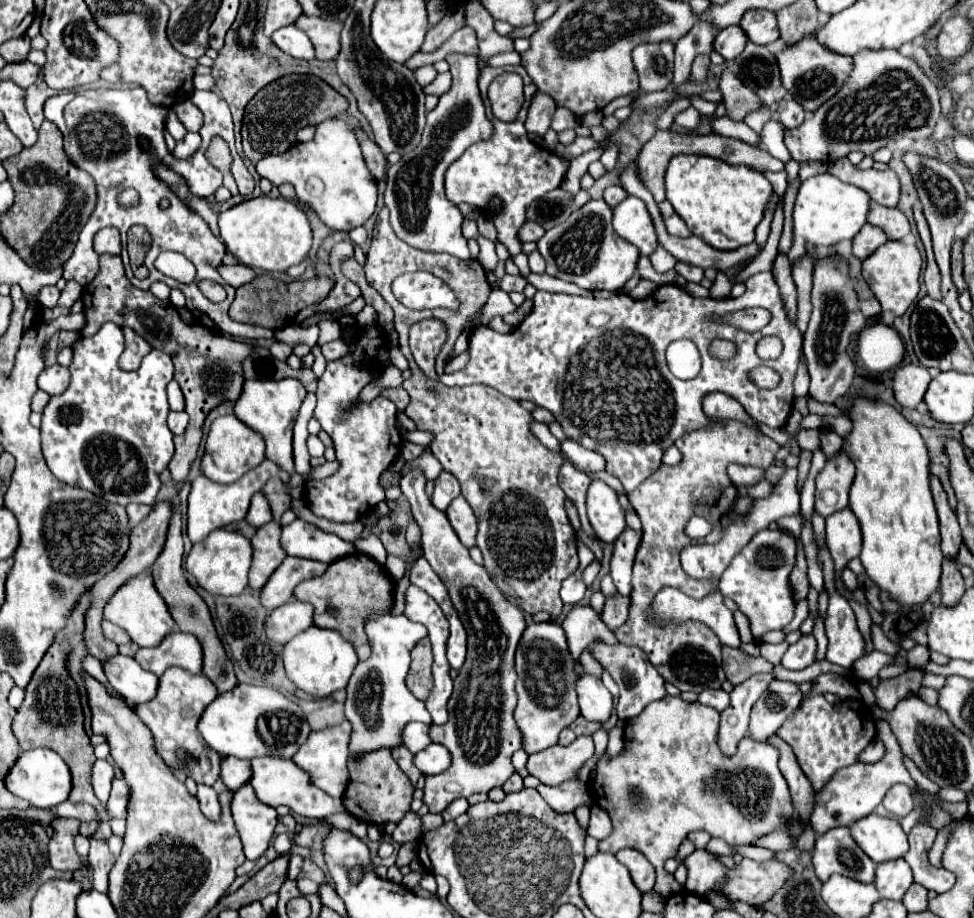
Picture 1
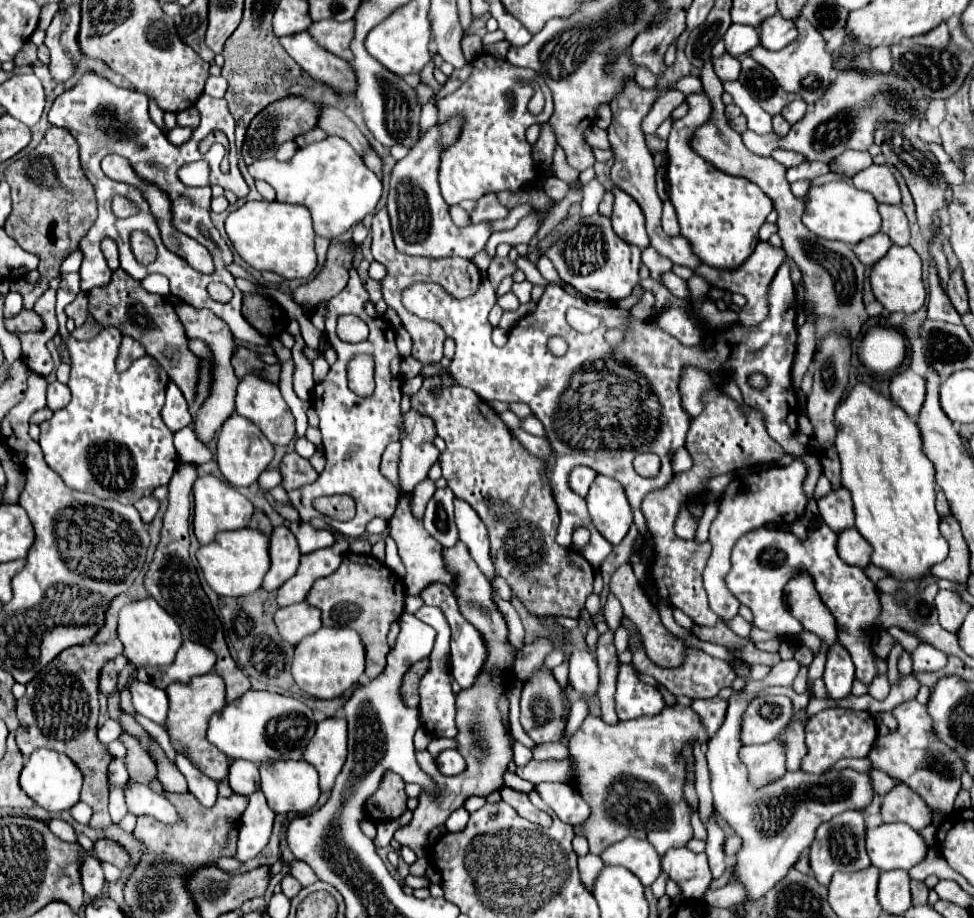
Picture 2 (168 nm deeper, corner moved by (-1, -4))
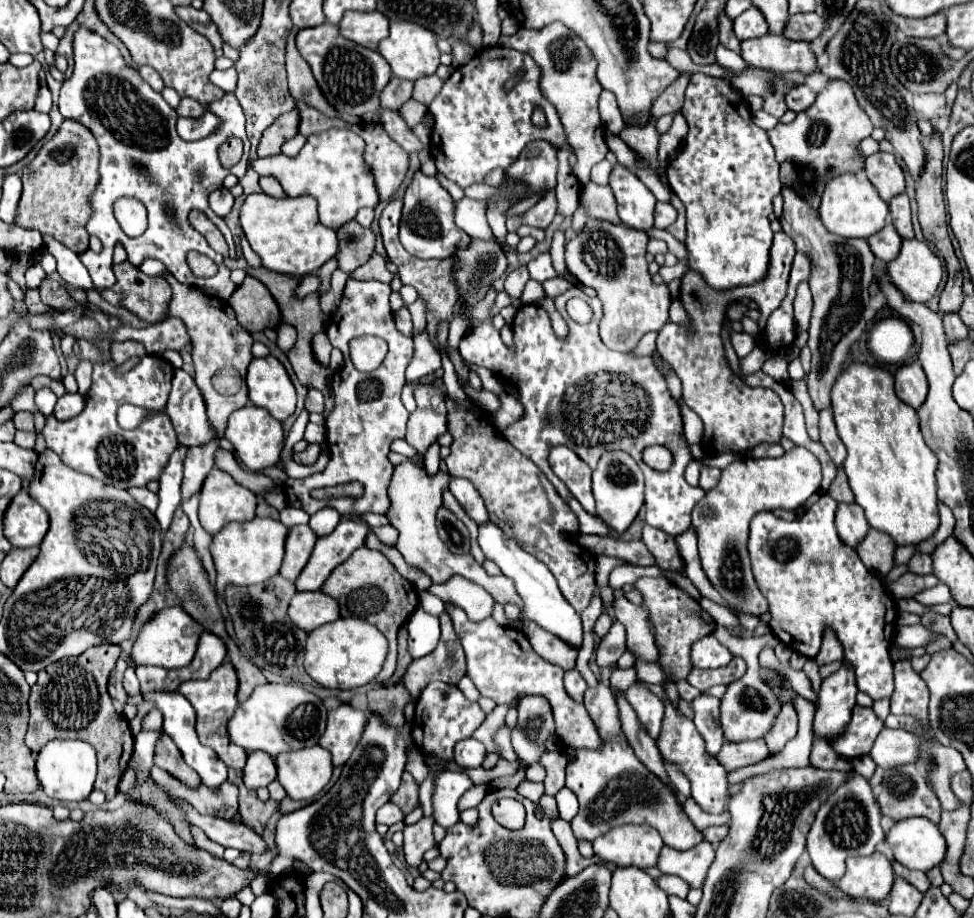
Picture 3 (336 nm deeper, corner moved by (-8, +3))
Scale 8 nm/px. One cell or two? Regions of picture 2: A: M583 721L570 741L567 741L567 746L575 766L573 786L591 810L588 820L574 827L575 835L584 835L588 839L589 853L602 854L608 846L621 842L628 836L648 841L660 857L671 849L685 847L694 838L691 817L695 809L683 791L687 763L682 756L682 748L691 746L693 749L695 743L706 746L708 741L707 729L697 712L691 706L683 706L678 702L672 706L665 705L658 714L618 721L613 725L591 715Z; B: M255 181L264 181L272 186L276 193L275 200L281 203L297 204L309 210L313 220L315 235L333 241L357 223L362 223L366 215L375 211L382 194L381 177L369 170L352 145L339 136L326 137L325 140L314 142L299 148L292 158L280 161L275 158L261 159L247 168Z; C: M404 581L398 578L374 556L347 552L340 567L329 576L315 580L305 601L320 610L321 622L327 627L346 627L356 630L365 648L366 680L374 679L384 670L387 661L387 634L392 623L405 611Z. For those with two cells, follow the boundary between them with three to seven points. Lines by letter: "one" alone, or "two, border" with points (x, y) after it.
A: one
B: one
C: one

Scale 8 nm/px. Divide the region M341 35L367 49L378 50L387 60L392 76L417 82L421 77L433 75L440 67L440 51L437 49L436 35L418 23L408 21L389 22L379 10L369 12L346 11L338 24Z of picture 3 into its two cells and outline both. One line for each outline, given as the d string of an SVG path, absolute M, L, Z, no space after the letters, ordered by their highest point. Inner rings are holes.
M379 10L346 11L338 24L341 35L367 49L378 50L379 42L388 37L390 22Z
M408 21L390 22L388 37L379 42L378 53L387 60L392 76L417 82L421 77L433 75L440 67L440 51L437 49L436 35L418 23Z

